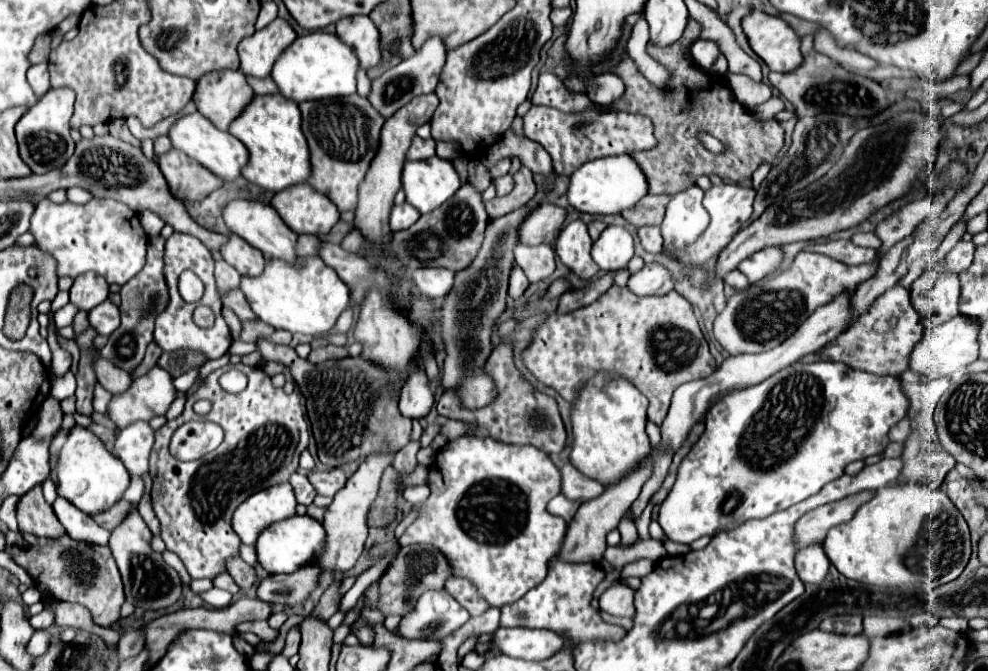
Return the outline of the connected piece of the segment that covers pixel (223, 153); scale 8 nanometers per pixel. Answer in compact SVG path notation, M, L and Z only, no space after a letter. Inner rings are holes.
M198 111L192 115L184 115L182 119L178 119L172 129L170 129L170 139L172 145L180 151L184 151L188 157L192 157L196 163L204 165L208 171L216 173L216 177L220 177L222 181L230 183L236 181L242 173L242 167L248 161L248 149L244 147L242 141L238 141L236 137L232 137L226 131L216 129L206 117L202 117Z

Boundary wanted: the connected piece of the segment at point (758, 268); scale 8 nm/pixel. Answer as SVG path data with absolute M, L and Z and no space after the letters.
M766 247L754 253L752 257L748 257L746 261L742 261L738 269L750 279L750 283L758 283L762 277L766 277L778 267L780 259L782 259L782 251L778 247Z

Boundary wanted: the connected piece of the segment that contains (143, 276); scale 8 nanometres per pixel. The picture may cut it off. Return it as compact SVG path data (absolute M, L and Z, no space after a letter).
M162 235L152 237L148 241L146 265L136 277L132 277L126 285L122 285L120 297L122 297L122 303L120 303L122 325L108 337L108 343L100 351L100 355L110 359L120 369L132 371L140 365L144 351L146 351L148 343L152 341L156 317L168 307L168 283L164 277L164 237Z

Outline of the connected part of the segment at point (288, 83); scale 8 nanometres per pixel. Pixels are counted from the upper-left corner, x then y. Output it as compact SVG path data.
M312 31L308 35L298 37L298 41L294 41L290 49L278 57L272 69L272 79L286 99L300 103L310 99L352 95L356 91L358 69L360 63L354 49L344 45L338 35L326 31Z

